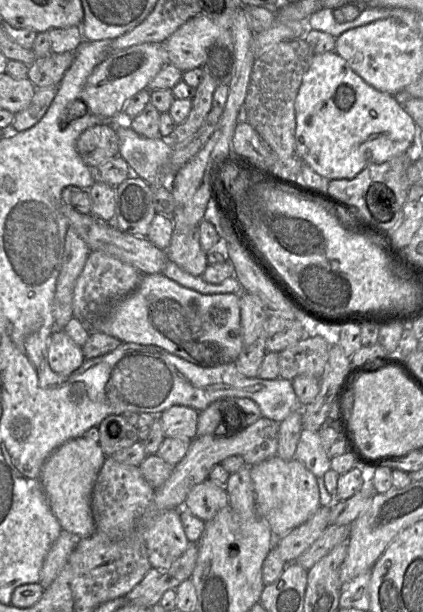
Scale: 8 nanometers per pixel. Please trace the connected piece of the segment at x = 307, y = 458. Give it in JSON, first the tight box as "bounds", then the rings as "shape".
{"bounds":[295,430,331,478],"shape":[[[302,430],[295,459],[300,461],[316,478],[323,477],[331,469],[331,458],[323,449],[318,431]]]}

